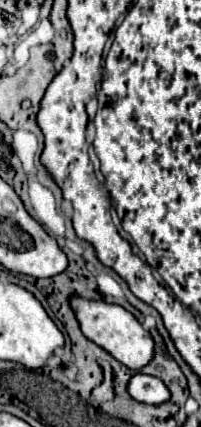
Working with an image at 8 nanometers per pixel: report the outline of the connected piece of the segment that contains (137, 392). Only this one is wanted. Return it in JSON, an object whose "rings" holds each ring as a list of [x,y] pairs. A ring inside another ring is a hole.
{"rings":[[[136,373],[130,383],[128,383],[128,393],[146,405],[162,405],[166,401],[170,401],[172,393],[170,389],[164,385],[162,379],[152,377],[152,375],[144,375],[144,373]]]}

